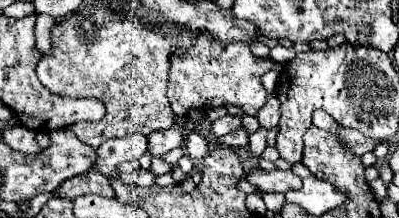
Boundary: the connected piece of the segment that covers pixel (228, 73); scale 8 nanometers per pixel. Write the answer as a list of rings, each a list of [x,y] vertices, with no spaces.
[[[205,31],[197,35],[191,47],[175,49],[171,53],[167,99],[177,119],[183,119],[191,109],[207,111],[225,105],[239,105],[243,113],[257,115],[257,111],[267,101],[267,91],[263,89],[259,77],[263,73],[281,68],[281,64],[275,63],[269,57],[255,57],[249,45],[223,45]]]

